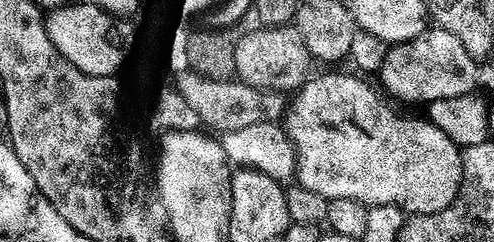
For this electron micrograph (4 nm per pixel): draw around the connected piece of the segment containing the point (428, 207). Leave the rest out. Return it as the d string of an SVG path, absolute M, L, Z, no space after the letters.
M330 70L327 76L315 75L310 79L304 87L293 97L294 113L291 114L291 124L288 124L290 139L293 140L295 149L299 155L298 170L296 173L297 183L303 184L308 190L316 190L316 194L324 194L326 200L355 200L367 206L379 204L380 206L396 206L407 214L417 214L420 216L435 216L438 212L451 208L458 200L463 188L462 176L462 152L457 144L452 142L452 138L448 138L448 134L444 134L444 130L440 130L429 120L419 118L413 120L412 117L397 116L384 101L378 97L379 89L377 87L369 88L365 84L361 75L345 76L342 72L334 72L338 70Z

